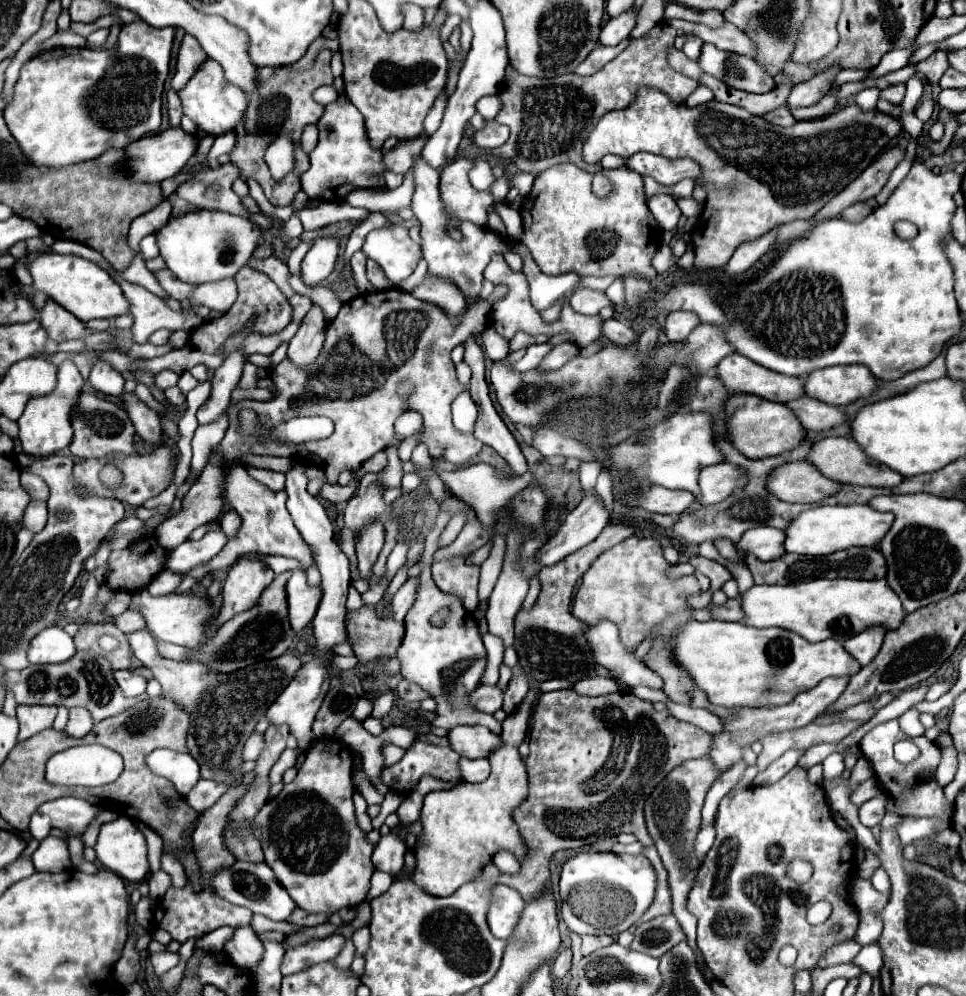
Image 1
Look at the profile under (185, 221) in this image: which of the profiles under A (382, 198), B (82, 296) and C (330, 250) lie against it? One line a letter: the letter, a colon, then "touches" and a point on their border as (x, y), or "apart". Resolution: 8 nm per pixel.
A: apart
B: apart
C: apart

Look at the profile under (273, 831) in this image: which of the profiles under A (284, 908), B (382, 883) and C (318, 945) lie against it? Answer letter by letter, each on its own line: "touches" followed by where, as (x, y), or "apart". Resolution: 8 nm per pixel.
A: touches (281, 883)
B: touches (369, 884)
C: apart

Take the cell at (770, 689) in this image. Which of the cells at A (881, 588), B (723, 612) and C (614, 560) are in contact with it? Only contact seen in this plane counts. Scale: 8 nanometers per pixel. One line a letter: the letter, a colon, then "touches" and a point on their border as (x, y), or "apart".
A: touches (790, 631)
B: touches (725, 620)
C: touches (684, 670)

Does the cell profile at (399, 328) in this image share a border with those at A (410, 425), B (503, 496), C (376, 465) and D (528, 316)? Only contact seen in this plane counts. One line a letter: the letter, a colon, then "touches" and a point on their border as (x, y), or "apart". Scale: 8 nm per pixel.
A: touches (413, 411)
B: touches (460, 465)
C: touches (371, 455)
D: touches (497, 299)

